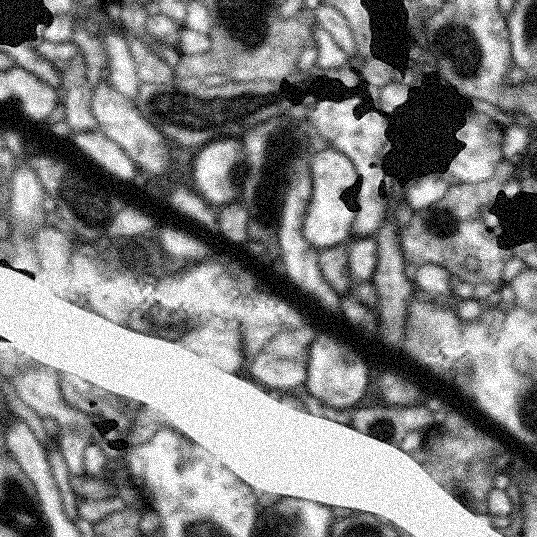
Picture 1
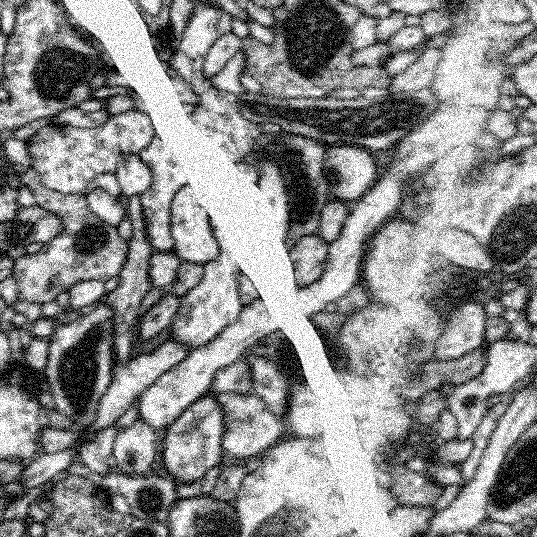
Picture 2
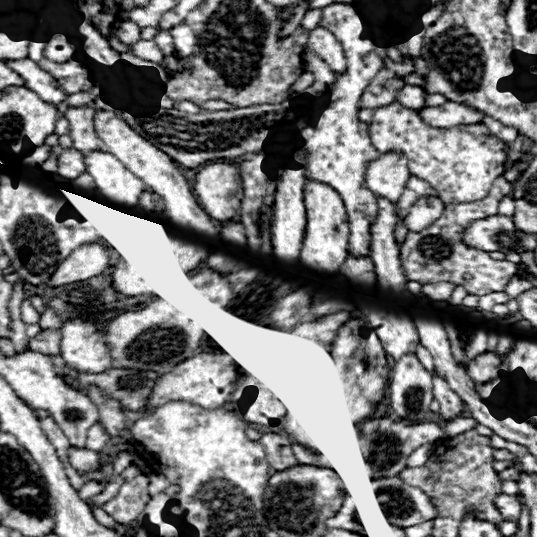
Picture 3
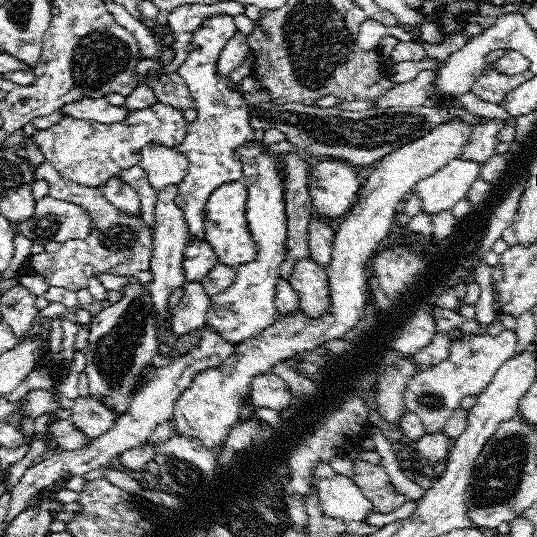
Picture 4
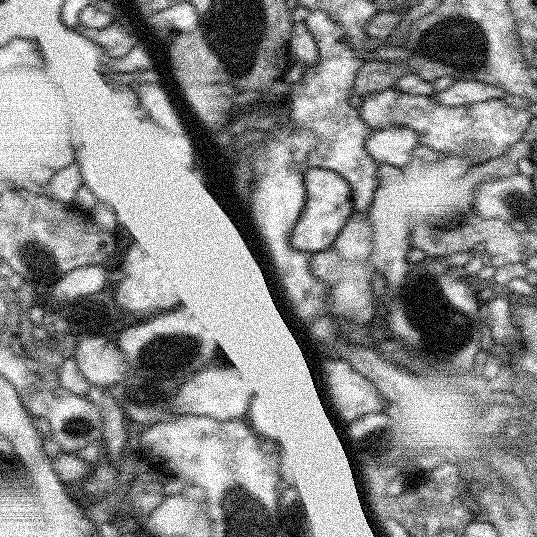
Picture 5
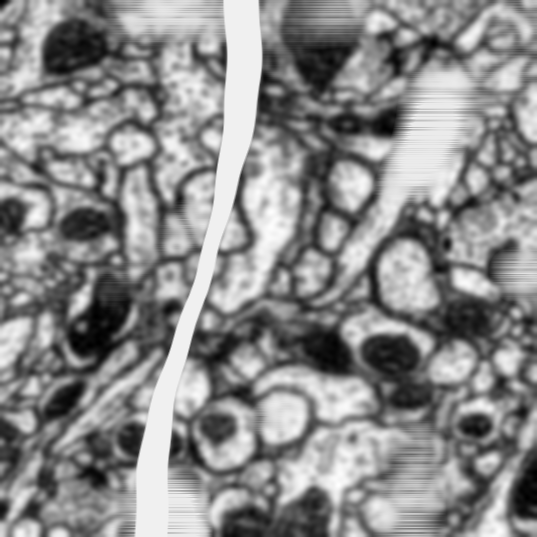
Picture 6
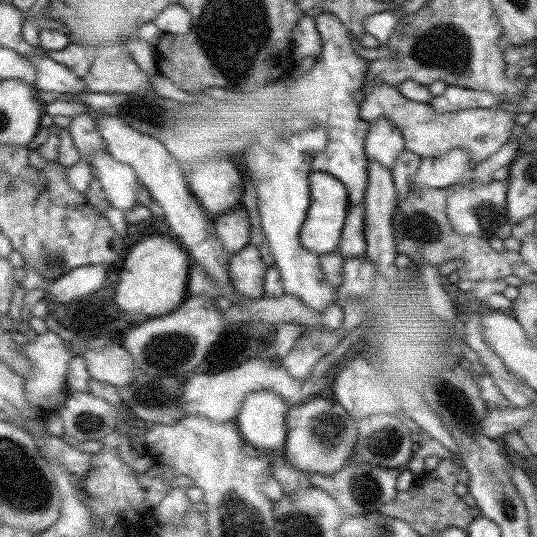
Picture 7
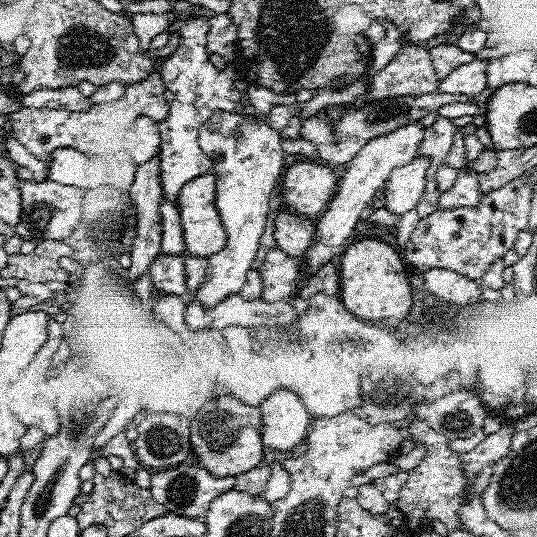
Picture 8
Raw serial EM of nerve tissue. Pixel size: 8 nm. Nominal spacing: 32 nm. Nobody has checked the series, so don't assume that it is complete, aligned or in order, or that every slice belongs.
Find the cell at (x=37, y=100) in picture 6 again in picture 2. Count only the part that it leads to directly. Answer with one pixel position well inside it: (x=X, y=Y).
(x=75, y=118)

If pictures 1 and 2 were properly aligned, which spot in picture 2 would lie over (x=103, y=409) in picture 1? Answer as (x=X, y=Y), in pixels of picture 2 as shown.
(x=438, y=381)

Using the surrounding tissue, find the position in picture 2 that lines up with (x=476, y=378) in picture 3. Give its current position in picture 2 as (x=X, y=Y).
(x=69, y=430)

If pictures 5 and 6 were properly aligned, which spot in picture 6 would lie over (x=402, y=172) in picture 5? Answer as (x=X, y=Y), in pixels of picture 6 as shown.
(x=122, y=176)

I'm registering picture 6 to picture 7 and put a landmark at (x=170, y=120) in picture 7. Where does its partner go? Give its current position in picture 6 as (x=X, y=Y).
(x=388, y=122)

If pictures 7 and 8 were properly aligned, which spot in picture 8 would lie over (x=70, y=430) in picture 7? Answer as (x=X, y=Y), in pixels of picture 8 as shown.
(x=477, y=429)

